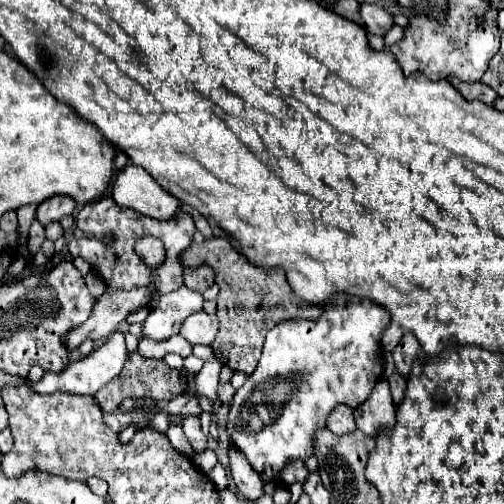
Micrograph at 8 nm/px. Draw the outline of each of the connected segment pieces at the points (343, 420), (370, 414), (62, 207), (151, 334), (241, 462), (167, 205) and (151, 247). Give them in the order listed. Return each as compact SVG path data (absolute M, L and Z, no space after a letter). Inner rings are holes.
M338 406L338 410L334 410L334 414L330 414L328 418L328 430L332 430L338 436L354 432L356 430L354 410L350 410L348 406Z
M382 378L378 386L374 386L374 394L370 394L370 398L356 410L358 410L358 428L366 436L374 438L374 434L378 434L380 430L394 426L396 408L392 404L392 396L390 396L386 378Z
M54 196L48 198L46 202L42 202L36 208L36 220L46 226L50 222L60 222L64 216L72 214L76 210L76 202L72 198L62 198L62 196Z
M186 286L158 296L148 318L142 322L142 338L160 342L170 338L172 334L178 334L182 322L190 314L202 310L202 302L202 294L188 290Z
M230 446L230 472L240 494L246 500L254 502L264 494L262 480L258 478L258 474L254 474L254 470L250 470L250 464L246 462L246 458L242 458L242 454L234 450L234 446Z
M128 164L116 176L112 186L112 198L124 208L132 208L156 220L172 220L184 206L176 196L164 190L146 170L134 164Z
M142 238L142 242L138 242L136 250L148 266L158 266L158 262L162 262L162 258L164 258L164 246L162 246L162 242L158 242L158 238Z

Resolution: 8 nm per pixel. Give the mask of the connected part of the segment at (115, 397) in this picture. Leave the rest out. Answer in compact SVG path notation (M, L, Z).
M132 352L130 358L126 360L126 366L122 368L122 374L118 374L118 378L114 378L110 384L106 384L98 392L96 398L100 400L100 406L106 412L106 408L118 408L124 398L144 398L146 396L146 398L152 398L152 400L172 400L178 394L182 394L178 370L170 368L164 360L144 358L138 352Z

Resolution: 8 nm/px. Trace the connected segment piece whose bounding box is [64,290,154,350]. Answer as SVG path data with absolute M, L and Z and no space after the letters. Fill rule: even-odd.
M106 290L94 308L94 314L82 326L76 326L66 334L64 346L74 350L84 338L102 342L116 330L120 322L126 320L130 312L136 312L152 294L154 290Z

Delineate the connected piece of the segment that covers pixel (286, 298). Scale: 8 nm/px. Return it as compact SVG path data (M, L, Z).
M208 238L202 244L192 244L180 252L180 262L184 268L208 264L216 274L216 284L220 286L218 294L218 320L220 330L212 344L214 356L228 368L252 374L262 354L266 332L272 330L278 322L306 318L316 320L322 314L322 308L304 304L290 288L282 268L262 268L252 264L244 254L240 254L226 238Z

